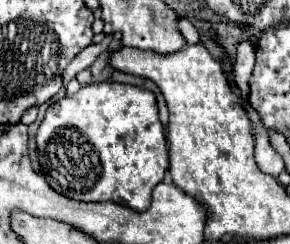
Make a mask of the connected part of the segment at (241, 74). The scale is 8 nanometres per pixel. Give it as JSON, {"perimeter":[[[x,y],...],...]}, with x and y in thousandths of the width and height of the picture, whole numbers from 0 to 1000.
{"perimeter":[[[828,164],[814,189],[814,246],[807,246],[807,287],[814,287],[814,344],[834,377],[834,402],[855,402],[862,377],[862,311],[876,279],[876,189],[855,164]]]}

